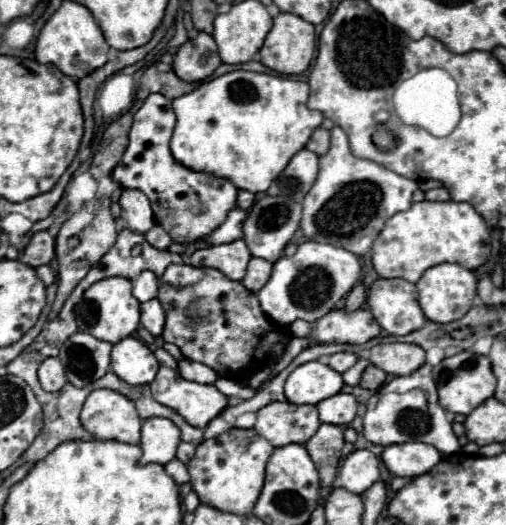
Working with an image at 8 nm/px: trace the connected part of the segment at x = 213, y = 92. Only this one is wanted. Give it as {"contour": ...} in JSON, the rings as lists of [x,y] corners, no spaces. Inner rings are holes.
{"contour":[[[233,70],[197,90],[175,98],[177,126],[171,138],[173,158],[191,168],[231,180],[253,194],[267,192],[269,184],[285,170],[293,154],[305,148],[323,114],[307,108],[309,84],[271,74]]]}

